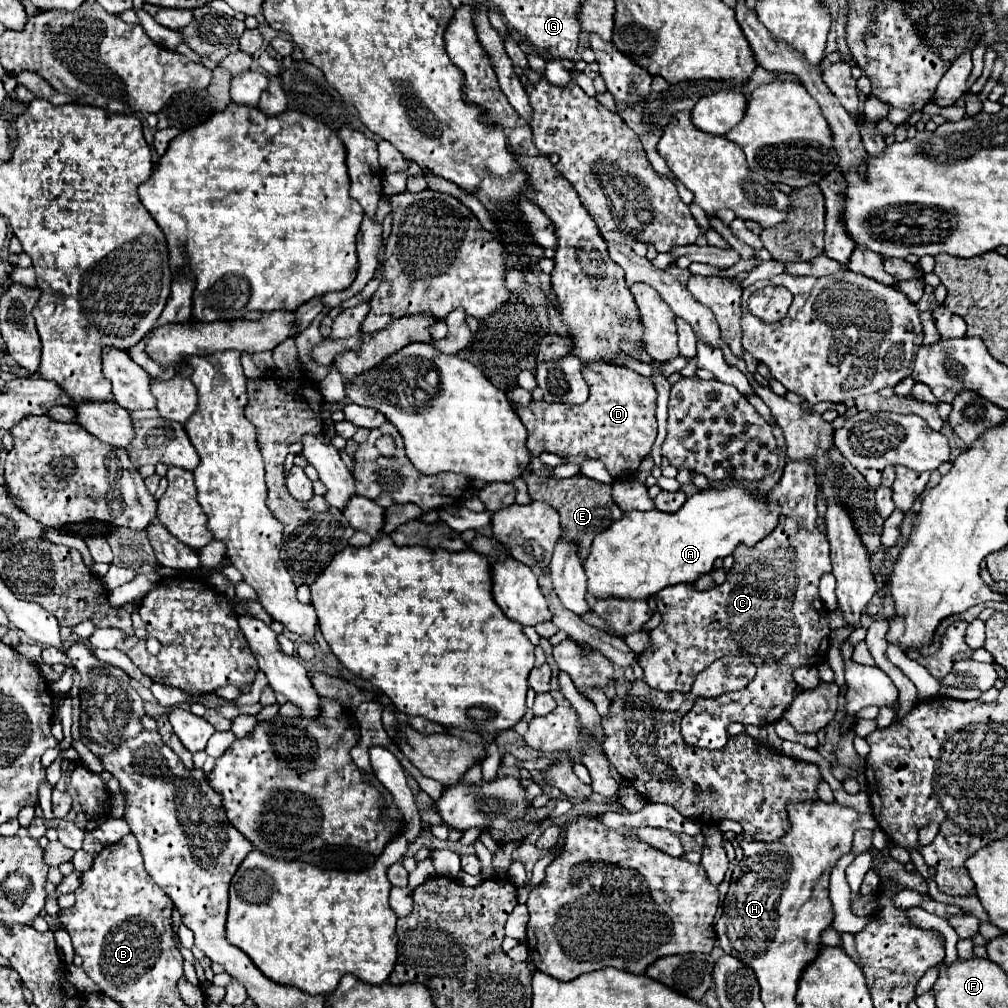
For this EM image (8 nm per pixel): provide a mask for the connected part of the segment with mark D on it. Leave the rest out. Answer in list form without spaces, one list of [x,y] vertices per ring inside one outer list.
[[[606,362],[584,364],[582,376],[590,388],[590,396],[582,406],[562,406],[544,400],[532,400],[526,408],[516,406],[516,414],[528,430],[526,446],[532,456],[552,452],[574,464],[582,464],[588,458],[602,460],[616,480],[630,478],[656,440],[656,388],[634,370]]]

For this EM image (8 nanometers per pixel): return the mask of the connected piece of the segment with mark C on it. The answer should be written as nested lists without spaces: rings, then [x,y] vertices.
[[[786,460],[784,474],[778,484],[770,490],[770,500],[782,506],[780,522],[774,528],[774,534],[768,534],[766,540],[760,540],[754,548],[738,548],[734,554],[734,566],[726,574],[726,582],[722,586],[714,586],[712,590],[698,592],[692,584],[678,584],[666,590],[660,590],[652,596],[658,604],[658,612],[662,616],[660,624],[650,632],[650,646],[638,656],[638,664],[644,670],[644,680],[650,688],[656,690],[678,690],[690,692],[694,678],[708,668],[714,660],[726,654],[742,654],[748,656],[756,666],[754,680],[742,688],[740,692],[726,692],[716,698],[696,698],[692,710],[682,718],[682,736],[690,746],[720,750],[728,742],[726,726],[730,722],[768,726],[778,722],[786,708],[790,706],[796,682],[792,672],[798,666],[818,666],[826,662],[828,652],[828,610],[818,596],[820,578],[830,572],[830,544],[826,534],[822,534],[816,526],[816,470],[810,462],[790,462]]]

